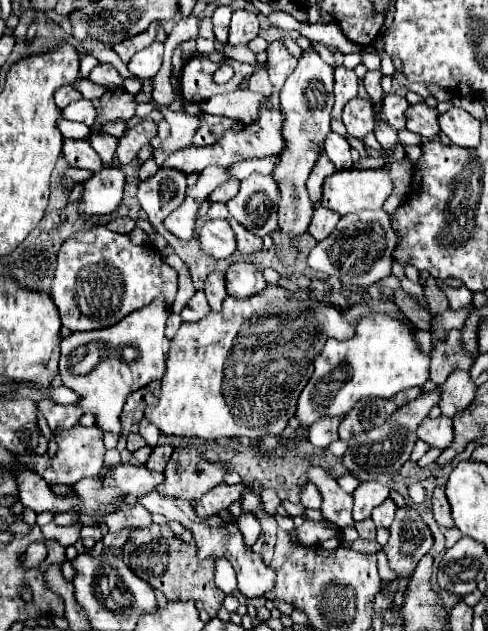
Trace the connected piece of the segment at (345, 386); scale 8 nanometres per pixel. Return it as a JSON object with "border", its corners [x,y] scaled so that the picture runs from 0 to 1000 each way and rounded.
{"border":[[[795,498],[746,501],[717,539],[672,539],[660,561],[643,571],[639,602],[631,602],[611,631],[607,666],[615,675],[635,678],[664,659],[705,662],[738,631],[803,631],[820,618],[869,612],[877,583],[881,567],[857,555],[844,517],[832,517]]]}

